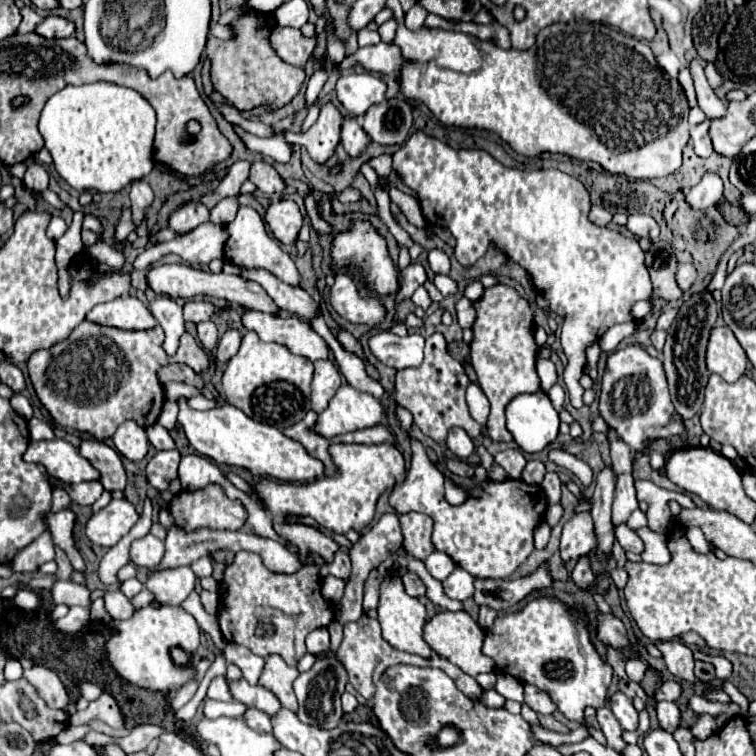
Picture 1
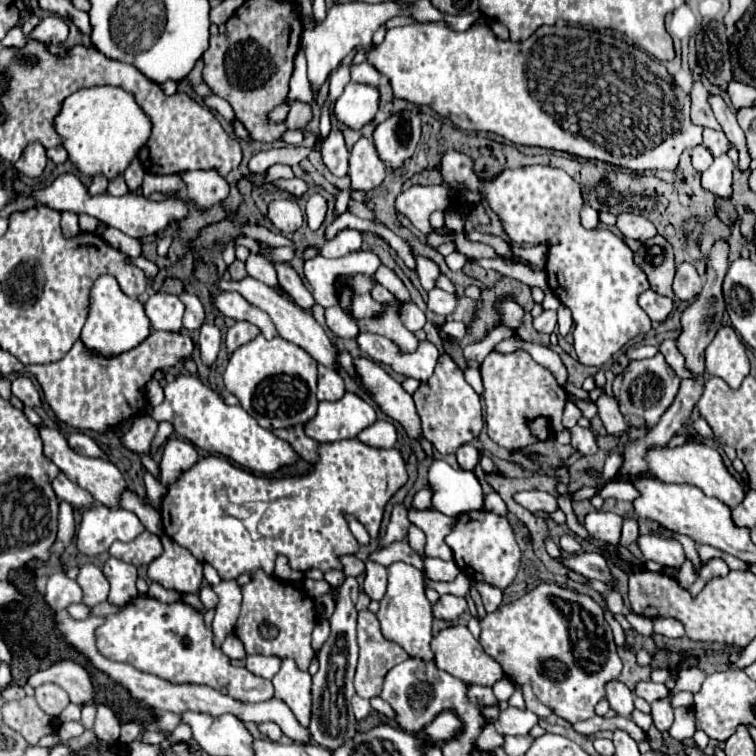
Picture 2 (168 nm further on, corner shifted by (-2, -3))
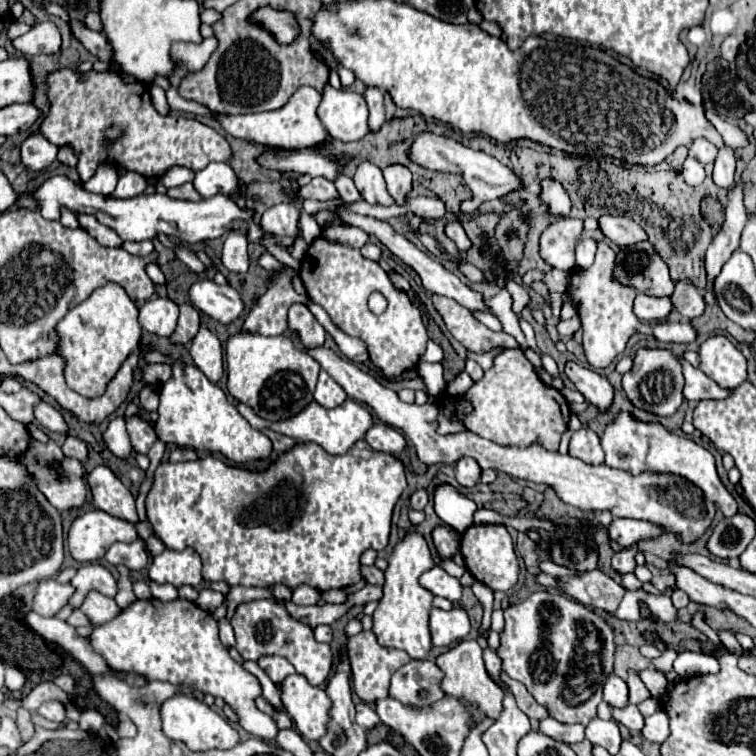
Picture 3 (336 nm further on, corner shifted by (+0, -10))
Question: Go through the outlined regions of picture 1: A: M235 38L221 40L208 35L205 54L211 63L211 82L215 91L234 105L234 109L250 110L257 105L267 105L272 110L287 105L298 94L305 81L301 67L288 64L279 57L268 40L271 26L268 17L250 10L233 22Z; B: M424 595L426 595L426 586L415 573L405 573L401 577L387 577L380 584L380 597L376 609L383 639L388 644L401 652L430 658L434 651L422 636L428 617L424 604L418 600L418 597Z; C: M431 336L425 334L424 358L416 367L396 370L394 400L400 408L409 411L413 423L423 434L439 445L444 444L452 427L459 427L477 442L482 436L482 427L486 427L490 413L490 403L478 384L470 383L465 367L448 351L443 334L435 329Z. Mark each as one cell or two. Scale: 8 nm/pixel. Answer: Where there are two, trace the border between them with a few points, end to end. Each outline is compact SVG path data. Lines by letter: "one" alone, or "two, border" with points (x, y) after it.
A: one
B: two, border (400, 577), (404, 591), (408, 595), (417, 597)
C: two, border (469, 382), (465, 390), (467, 408), (469, 414), (482, 426)

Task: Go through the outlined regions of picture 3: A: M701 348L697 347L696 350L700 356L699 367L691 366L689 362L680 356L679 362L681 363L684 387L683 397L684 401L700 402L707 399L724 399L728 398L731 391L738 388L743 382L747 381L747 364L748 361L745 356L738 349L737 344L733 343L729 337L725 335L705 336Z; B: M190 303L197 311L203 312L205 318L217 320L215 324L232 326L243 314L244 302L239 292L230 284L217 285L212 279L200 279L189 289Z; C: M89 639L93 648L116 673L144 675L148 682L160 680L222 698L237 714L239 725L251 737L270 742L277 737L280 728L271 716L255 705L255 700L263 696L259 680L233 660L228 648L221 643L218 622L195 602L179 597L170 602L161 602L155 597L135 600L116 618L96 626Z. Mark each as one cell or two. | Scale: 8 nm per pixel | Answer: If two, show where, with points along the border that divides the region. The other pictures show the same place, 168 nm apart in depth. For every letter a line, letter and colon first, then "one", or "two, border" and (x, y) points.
A: two, border (697, 367), (719, 385), (730, 391)
B: one
C: one

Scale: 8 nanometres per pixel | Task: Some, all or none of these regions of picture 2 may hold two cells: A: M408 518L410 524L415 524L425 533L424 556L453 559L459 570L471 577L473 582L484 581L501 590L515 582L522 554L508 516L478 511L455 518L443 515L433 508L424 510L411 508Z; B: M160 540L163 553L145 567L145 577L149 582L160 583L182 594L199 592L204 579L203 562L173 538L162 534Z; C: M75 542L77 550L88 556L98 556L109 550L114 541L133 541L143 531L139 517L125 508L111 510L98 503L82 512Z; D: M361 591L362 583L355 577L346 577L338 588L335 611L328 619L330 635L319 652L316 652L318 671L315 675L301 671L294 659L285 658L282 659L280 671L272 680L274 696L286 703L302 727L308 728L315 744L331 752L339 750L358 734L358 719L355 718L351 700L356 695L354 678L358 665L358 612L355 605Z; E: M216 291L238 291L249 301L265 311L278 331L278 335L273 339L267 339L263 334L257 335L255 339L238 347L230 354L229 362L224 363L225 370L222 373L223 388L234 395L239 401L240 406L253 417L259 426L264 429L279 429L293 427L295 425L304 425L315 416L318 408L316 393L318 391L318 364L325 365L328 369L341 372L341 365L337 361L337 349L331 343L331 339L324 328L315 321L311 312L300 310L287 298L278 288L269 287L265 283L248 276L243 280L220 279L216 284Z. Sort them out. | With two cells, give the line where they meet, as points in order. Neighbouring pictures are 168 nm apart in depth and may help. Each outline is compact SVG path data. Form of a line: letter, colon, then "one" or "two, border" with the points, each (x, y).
A: two, border (456, 518), (453, 529), (445, 538), (453, 558)
B: one
C: one
D: two, border (312, 675), (311, 713), (308, 727)
E: two, border (278, 334), (298, 344), (318, 363)

